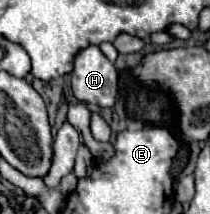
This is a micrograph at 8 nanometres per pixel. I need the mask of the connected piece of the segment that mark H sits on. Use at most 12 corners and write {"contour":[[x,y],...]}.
{"contour":[[97,45],[81,49],[73,95],[111,107],[117,69]]}

